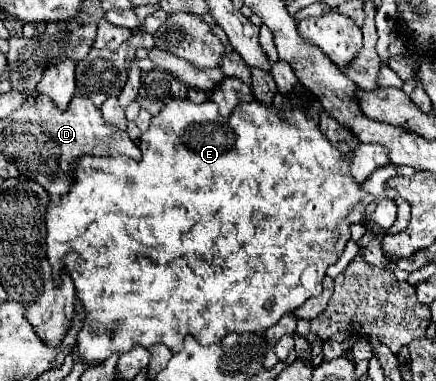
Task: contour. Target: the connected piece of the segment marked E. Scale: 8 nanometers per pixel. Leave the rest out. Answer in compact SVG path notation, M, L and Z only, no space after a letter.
M296 84L296 88L294 88L292 92L280 92L280 90L278 90L278 92L274 94L270 106L266 106L266 104L262 104L260 100L254 98L252 102L238 104L238 106L232 110L232 114L230 114L228 118L222 118L222 120L216 120L216 104L214 104L214 102L194 104L194 102L188 100L188 98L186 98L186 100L172 100L170 104L166 104L166 106L162 108L160 114L152 116L148 132L144 132L144 134L140 136L142 158L140 158L138 162L134 162L134 160L130 160L130 158L114 158L114 156L82 156L82 158L78 160L76 172L74 172L74 184L70 186L70 192L64 194L64 196L60 196L60 198L58 198L58 204L50 202L50 206L48 206L48 216L46 216L46 242L48 242L48 260L50 260L50 266L52 266L52 272L54 272L54 274L60 272L60 268L62 268L62 264L64 264L64 266L68 268L72 280L74 280L78 298L84 302L86 318L84 318L84 324L82 324L82 330L80 330L80 336L78 336L78 344L76 344L76 348L78 348L76 352L80 354L82 360L86 360L86 362L104 362L104 360L106 360L110 354L114 354L114 352L116 352L116 354L124 354L124 352L132 350L136 344L142 344L144 348L150 348L150 346L156 344L156 342L166 344L172 352L180 352L186 334L196 336L196 340L198 340L200 344L208 346L208 344L218 344L228 332L238 332L238 334L240 334L240 332L264 332L266 328L274 326L286 312L296 310L300 304L304 304L304 300L308 300L308 298L312 298L312 296L318 296L318 294L322 292L322 280L324 280L324 276L326 276L328 266L334 264L334 262L340 258L340 254L344 252L344 246L346 246L346 242L350 240L350 224L354 224L354 222L366 218L366 208L368 208L368 204L372 204L372 202L376 204L372 218L374 218L374 222L376 222L380 228L390 228L390 226L394 224L394 220L396 220L396 204L394 204L394 200L372 200L372 196L362 190L362 184L356 184L356 180L352 180L352 176L348 176L348 160L352 158L352 152L350 152L348 156L340 156L340 152L336 152L336 148L332 148L332 144L328 144L324 132L320 132L320 126L318 126L316 116L308 116L308 112L304 112L304 104L308 104L306 100L310 100L310 98L316 100L316 96L314 96L312 92L308 92L302 84Z

